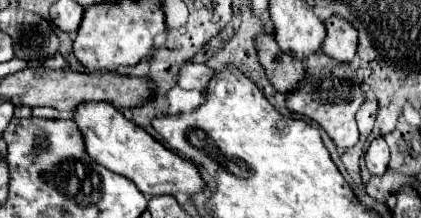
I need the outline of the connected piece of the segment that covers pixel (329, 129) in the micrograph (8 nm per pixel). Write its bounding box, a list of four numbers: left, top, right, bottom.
[286,53,364,151]

